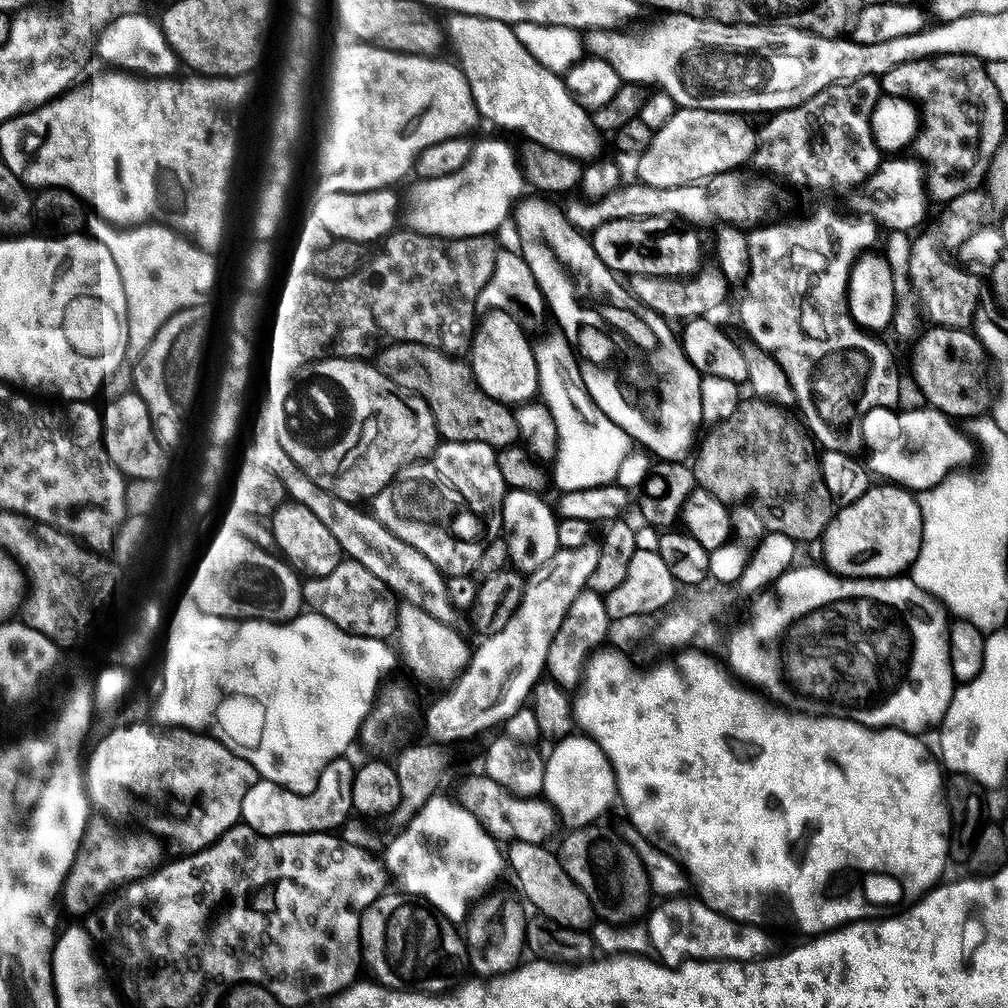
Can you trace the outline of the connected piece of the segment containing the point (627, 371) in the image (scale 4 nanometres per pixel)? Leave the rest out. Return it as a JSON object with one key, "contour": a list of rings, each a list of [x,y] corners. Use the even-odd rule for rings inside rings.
{"contour":[[[524,198],[517,203],[514,209],[514,224],[516,220],[516,232],[520,235],[520,245],[518,251],[523,256],[526,263],[529,264],[530,270],[536,279],[536,285],[540,288],[541,294],[544,296],[547,307],[560,323],[559,329],[564,334],[565,338],[574,345],[575,351],[579,356],[582,378],[585,379],[586,390],[589,391],[590,397],[597,403],[598,410],[602,410],[602,414],[606,414],[606,418],[610,418],[610,422],[614,422],[618,426],[622,426],[622,430],[626,430],[626,434],[633,440],[641,449],[652,453],[659,461],[662,462],[684,462],[693,455],[694,447],[692,443],[696,440],[696,431],[702,428],[704,419],[702,418],[702,379],[700,372],[690,362],[690,358],[686,358],[684,346],[679,335],[672,333],[673,325],[668,320],[660,316],[654,310],[648,308],[638,301],[629,292],[629,289],[622,283],[621,277],[615,272],[611,272],[606,266],[606,262],[602,262],[602,258],[598,258],[598,254],[594,250],[591,239],[579,228],[573,226],[567,218],[563,207],[555,208],[551,204],[551,199],[540,198],[544,200],[528,200]]]}

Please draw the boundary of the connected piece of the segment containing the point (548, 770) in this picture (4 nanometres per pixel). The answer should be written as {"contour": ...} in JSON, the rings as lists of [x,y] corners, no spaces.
{"contour":[[[569,734],[554,746],[552,756],[549,755],[545,763],[543,797],[555,808],[557,817],[567,825],[567,829],[586,828],[599,823],[619,797],[611,762],[601,747],[583,734]]]}

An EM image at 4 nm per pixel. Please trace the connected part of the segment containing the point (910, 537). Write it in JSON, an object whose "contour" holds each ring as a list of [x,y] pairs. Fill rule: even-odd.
{"contour":[[[876,482],[868,487],[866,494],[854,502],[837,507],[832,520],[826,526],[824,542],[824,560],[828,571],[838,576],[899,576],[911,569],[918,558],[922,546],[922,510],[920,501],[909,489],[891,482]]]}

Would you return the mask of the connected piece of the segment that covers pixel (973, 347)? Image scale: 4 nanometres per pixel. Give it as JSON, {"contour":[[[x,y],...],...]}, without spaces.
{"contour":[[[929,327],[924,341],[916,348],[914,383],[923,399],[949,418],[975,418],[990,404],[990,384],[984,381],[986,353],[975,331],[966,328]]]}

